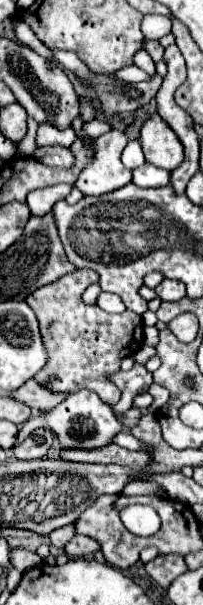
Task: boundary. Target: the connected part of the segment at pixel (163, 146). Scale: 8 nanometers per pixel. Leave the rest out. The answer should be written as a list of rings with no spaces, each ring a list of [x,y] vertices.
[[[156,113],[144,121],[140,131],[140,143],[146,161],[156,167],[172,171],[184,161],[184,147],[180,139]]]

